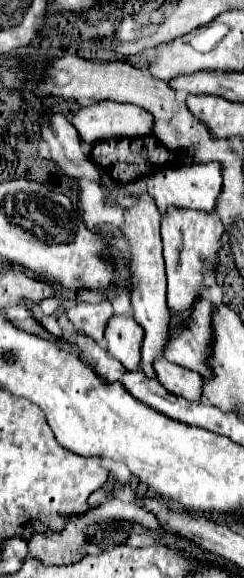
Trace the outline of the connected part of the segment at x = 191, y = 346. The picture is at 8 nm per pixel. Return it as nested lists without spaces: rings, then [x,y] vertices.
[[[208,292],[202,294],[190,308],[190,314],[182,320],[176,314],[170,314],[170,338],[166,340],[166,346],[162,350],[162,356],[174,364],[180,366],[188,366],[194,372],[206,372],[206,376],[210,376],[208,370],[208,354],[204,354],[204,350],[208,350],[208,322],[212,316],[212,300],[208,298]]]

